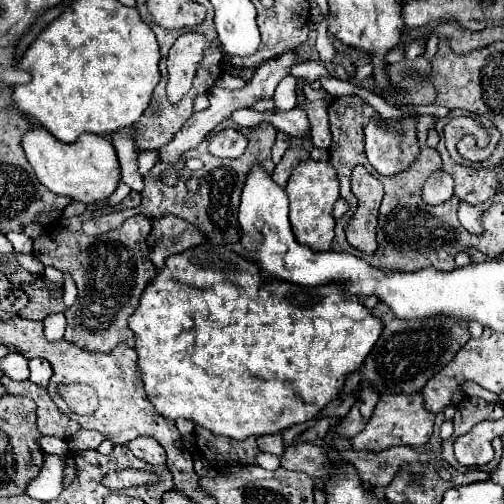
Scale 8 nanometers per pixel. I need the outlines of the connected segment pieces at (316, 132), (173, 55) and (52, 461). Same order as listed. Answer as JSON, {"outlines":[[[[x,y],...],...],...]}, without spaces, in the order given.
{"outlines":[[[[304,97],[304,103],[298,101],[300,109],[306,111],[308,121],[310,121],[310,137],[314,147],[318,149],[328,149],[330,147],[330,125],[328,125],[328,111],[326,111],[326,103],[324,101],[308,101]]],[[[200,33],[180,35],[178,41],[172,45],[166,59],[168,67],[166,95],[172,105],[176,105],[190,91],[198,63],[204,57],[204,51],[206,51],[204,35]]],[[[46,455],[44,457],[44,469],[36,479],[28,483],[28,495],[38,501],[52,501],[60,495],[62,477],[64,477],[64,463],[66,459],[60,459],[58,455]]]]}

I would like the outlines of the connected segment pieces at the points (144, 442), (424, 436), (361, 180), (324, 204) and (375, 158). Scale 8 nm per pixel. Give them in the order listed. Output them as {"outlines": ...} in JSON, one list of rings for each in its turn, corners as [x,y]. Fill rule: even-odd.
{"outlines":[[[[136,437],[128,443],[128,449],[138,457],[148,461],[150,465],[162,465],[166,463],[166,451],[160,447],[160,443],[154,437]]],[[[382,393],[364,431],[352,439],[352,447],[358,451],[384,451],[384,449],[396,447],[396,445],[420,447],[420,445],[428,443],[428,439],[432,435],[432,425],[434,425],[434,415],[424,407],[424,399],[420,393],[416,393],[416,395]]],[[[358,165],[352,171],[352,193],[358,199],[358,207],[346,227],[346,239],[352,247],[370,255],[376,251],[376,221],[384,191],[380,181],[364,165]]],[[[302,161],[290,175],[286,193],[290,199],[290,223],[298,243],[310,245],[316,251],[328,251],[334,237],[334,203],[340,197],[340,183],[336,169],[328,161]]],[[[404,113],[400,123],[408,127],[398,131],[390,131],[374,123],[364,127],[366,157],[380,175],[402,173],[420,155],[420,145],[416,137],[416,117],[416,113]]]]}

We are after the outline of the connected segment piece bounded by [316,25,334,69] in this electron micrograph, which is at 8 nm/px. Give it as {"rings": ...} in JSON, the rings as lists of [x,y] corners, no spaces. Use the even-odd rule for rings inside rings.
{"rings":[[[320,25],[320,29],[316,29],[318,33],[318,39],[316,39],[316,45],[318,45],[318,55],[320,59],[328,59],[328,69],[332,65],[332,57],[334,57],[334,47],[328,39],[328,29],[322,29],[324,25]]]}

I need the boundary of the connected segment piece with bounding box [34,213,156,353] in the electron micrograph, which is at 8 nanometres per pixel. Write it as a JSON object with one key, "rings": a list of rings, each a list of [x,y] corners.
{"rings":[[[86,213],[72,219],[60,219],[56,229],[34,241],[34,255],[44,265],[72,273],[72,279],[76,281],[78,299],[64,311],[68,323],[64,339],[86,351],[104,353],[134,337],[128,329],[128,317],[136,311],[142,291],[156,275],[156,267],[148,259],[146,245],[152,225],[144,215],[134,215],[116,231],[90,237],[82,231],[84,221]]]}

